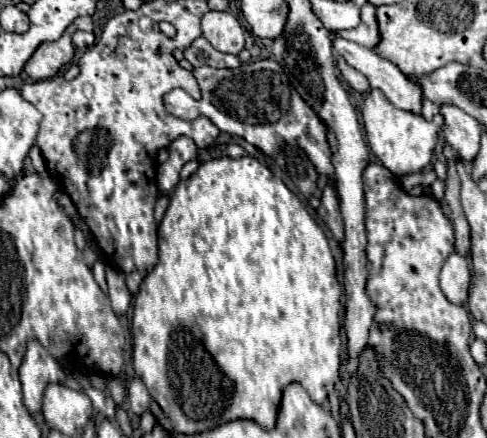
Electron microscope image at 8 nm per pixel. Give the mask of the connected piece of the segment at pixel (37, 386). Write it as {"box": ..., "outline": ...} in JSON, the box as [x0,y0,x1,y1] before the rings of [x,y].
{"box":[19,341,67,415],"outline":[[[31,341],[25,353],[25,361],[19,367],[19,379],[23,385],[23,403],[25,409],[35,415],[43,407],[43,391],[49,383],[59,383],[67,377],[67,371],[55,361],[47,349],[37,341]]]}

